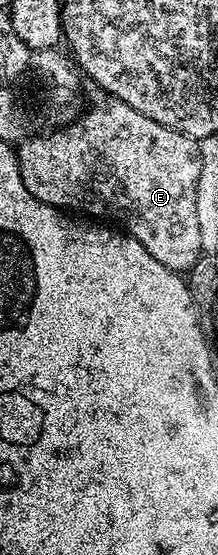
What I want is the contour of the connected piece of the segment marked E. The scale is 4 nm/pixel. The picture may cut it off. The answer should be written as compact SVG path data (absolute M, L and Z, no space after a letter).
M109 97L104 101L108 102L90 107L77 122L69 121L63 128L29 136L19 143L16 159L22 180L28 191L47 206L115 224L138 240L158 264L168 270L187 272L202 257L196 211L196 185L198 176L202 176L200 143L182 132L174 132L174 128L158 124L158 120L150 120L150 116L142 116L142 112L122 100Z

